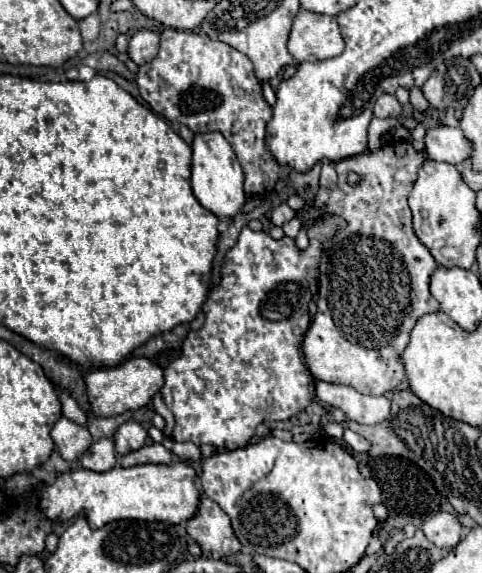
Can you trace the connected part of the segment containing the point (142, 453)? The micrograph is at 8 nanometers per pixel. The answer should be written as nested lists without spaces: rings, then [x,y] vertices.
[[[151,443],[151,445],[143,445],[139,451],[121,455],[119,465],[133,467],[141,463],[171,463],[171,459],[173,459],[173,453],[169,449],[165,449],[161,443]]]

